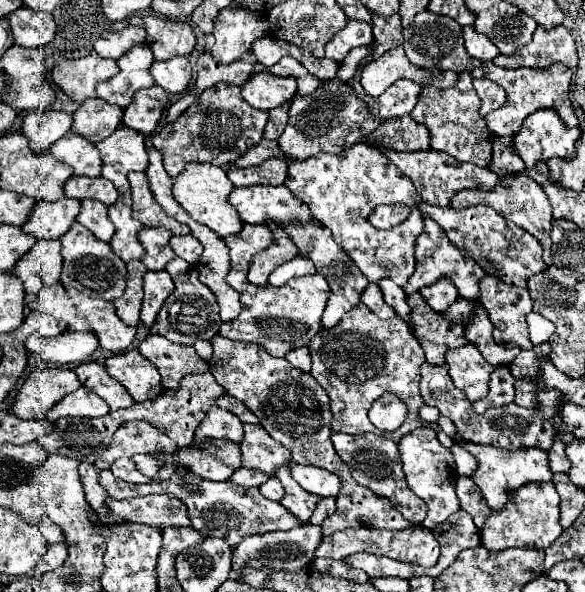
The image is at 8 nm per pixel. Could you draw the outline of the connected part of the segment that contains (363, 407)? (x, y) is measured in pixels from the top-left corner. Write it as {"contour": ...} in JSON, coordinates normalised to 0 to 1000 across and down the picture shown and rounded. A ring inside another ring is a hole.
{"contour":[[[614,514],[600,520],[576,551],[556,557],[549,554],[528,578],[528,595],[535,608],[532,635],[559,659],[566,672],[566,696],[569,696],[569,726],[590,730],[590,733],[624,733],[641,730],[655,740],[665,740],[672,747],[682,747],[696,730],[716,723],[716,720],[737,720],[747,726],[750,747],[757,753],[774,753],[774,740],[757,736],[754,726],[744,716],[716,713],[716,689],[723,686],[723,672],[716,669],[716,622],[726,611],[723,588],[709,574],[709,568],[699,557],[699,547],[685,537],[665,537],[651,541],[644,537],[624,514]],[[672,662],[679,666],[692,686],[696,686],[696,706],[689,720],[682,720],[672,730],[651,730],[644,726],[631,706],[627,696],[634,689],[634,676],[644,676],[651,666]]]}

